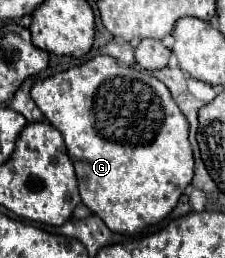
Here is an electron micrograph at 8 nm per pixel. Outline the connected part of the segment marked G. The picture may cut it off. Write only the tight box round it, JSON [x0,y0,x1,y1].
[31,56,195,234]

